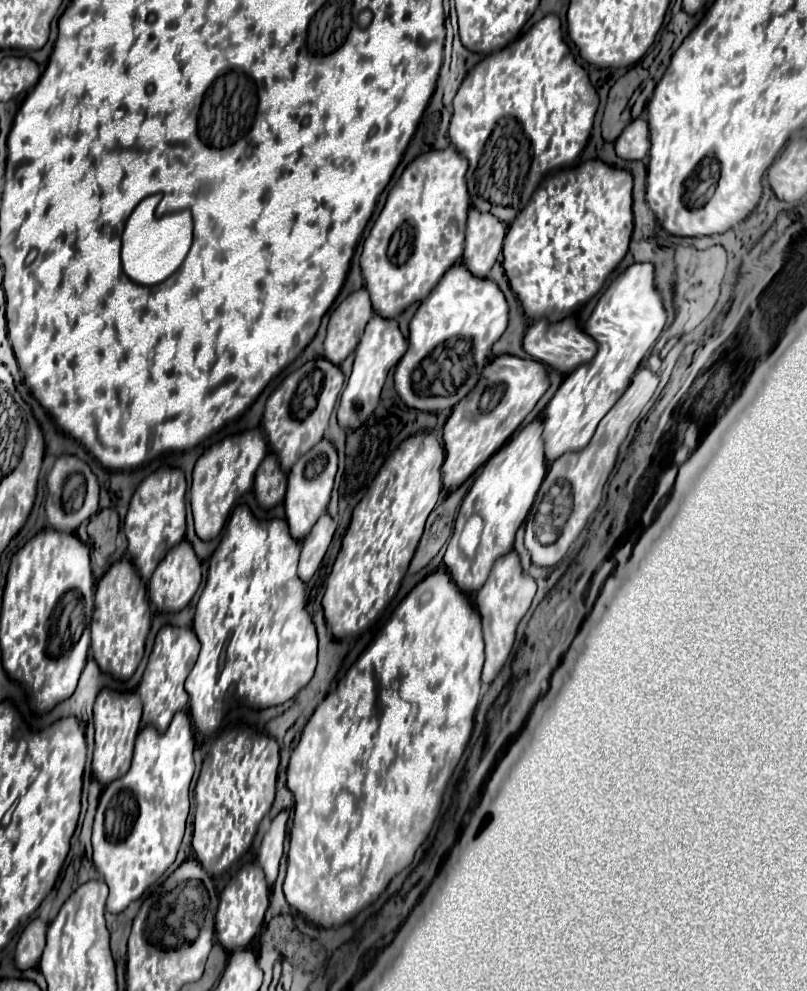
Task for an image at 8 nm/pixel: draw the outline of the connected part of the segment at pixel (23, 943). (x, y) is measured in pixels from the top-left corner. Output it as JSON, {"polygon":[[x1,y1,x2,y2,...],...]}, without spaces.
{"polygon":[[34,918,22,932,20,940,18,940,18,946,16,946,16,966,20,970,26,970,26,968,32,968,38,964,40,956,42,956,42,950,44,950,44,936,46,936,46,928,48,924,40,918]]}

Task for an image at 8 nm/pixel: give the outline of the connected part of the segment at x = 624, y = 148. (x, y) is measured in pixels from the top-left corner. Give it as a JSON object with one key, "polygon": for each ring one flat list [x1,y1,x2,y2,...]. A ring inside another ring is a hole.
{"polygon":[[644,118,632,120,616,140,616,154,624,160,642,160,650,148,650,130]]}

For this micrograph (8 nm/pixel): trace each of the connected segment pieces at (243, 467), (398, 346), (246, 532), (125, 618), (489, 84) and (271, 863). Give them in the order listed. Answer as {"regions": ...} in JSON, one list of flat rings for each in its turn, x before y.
{"regions":[[[252,428,234,436,224,438,222,442,210,446,194,466,194,480,190,488,192,514,196,524,196,534,202,540,212,540,224,528,234,502,252,486,254,472,258,464,268,454,268,442,260,428]],[[374,314,370,318,370,322,366,324,366,332,356,348,356,358,354,358,354,368,352,374,346,382,346,388,342,392,340,398,340,406,338,406,338,422,344,428,358,428,364,424,364,420,374,412,378,400,380,400,380,392,384,386,384,380,388,376,388,372,398,364,398,360,404,356,406,352,406,338,400,334,398,322,396,320,386,320,378,314]],[[246,504,236,506,230,522,222,534,218,548,210,558,204,592,196,604,194,632,202,644,200,656,186,678,186,692,190,696,190,716,200,734,214,734,224,716,224,698,230,686,238,688,242,700,256,708,282,704,304,688,316,668,316,626,306,612,304,582,296,574,300,556,300,542,290,536,286,520,258,520]],[[130,558,114,562,96,586,96,604,90,624,92,658,102,672,118,680,128,680,144,656,144,642,150,632,150,602,146,598,146,584,138,576]],[[548,14,526,34,516,38,516,42,510,42,506,48,482,58,460,84,452,106,454,110,448,134,450,142,470,164,466,180,472,206,482,212,492,212,494,206,506,206,520,212,542,176,556,168,570,166,586,146,598,108,598,94,590,84,586,70,574,62,566,42,562,40,558,16]],[[284,808,274,816,268,832,262,838,262,846,258,850,258,862,264,868,264,874,266,874,266,880,270,886,274,884,274,880,278,876,278,864,284,854,286,824,288,824,288,810]]]}

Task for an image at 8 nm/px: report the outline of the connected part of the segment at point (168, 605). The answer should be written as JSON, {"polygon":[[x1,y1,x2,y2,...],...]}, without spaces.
{"polygon":[[182,540,164,556,162,564,158,564,158,568,154,570,154,576,150,578,150,584,148,584,148,596,160,612,178,612,192,600,192,596,200,586,200,580,202,580,200,560,192,544,188,540]]}

